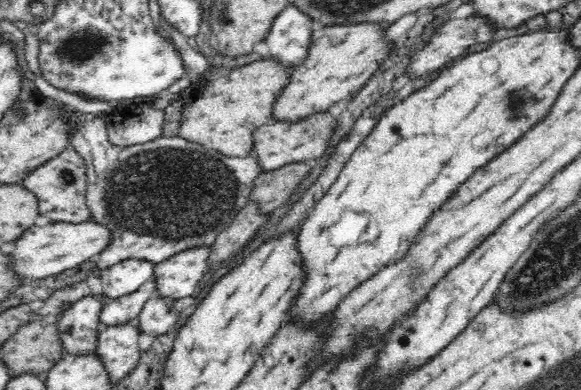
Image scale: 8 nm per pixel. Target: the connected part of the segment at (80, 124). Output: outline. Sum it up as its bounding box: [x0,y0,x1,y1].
[58,104,259,271]

